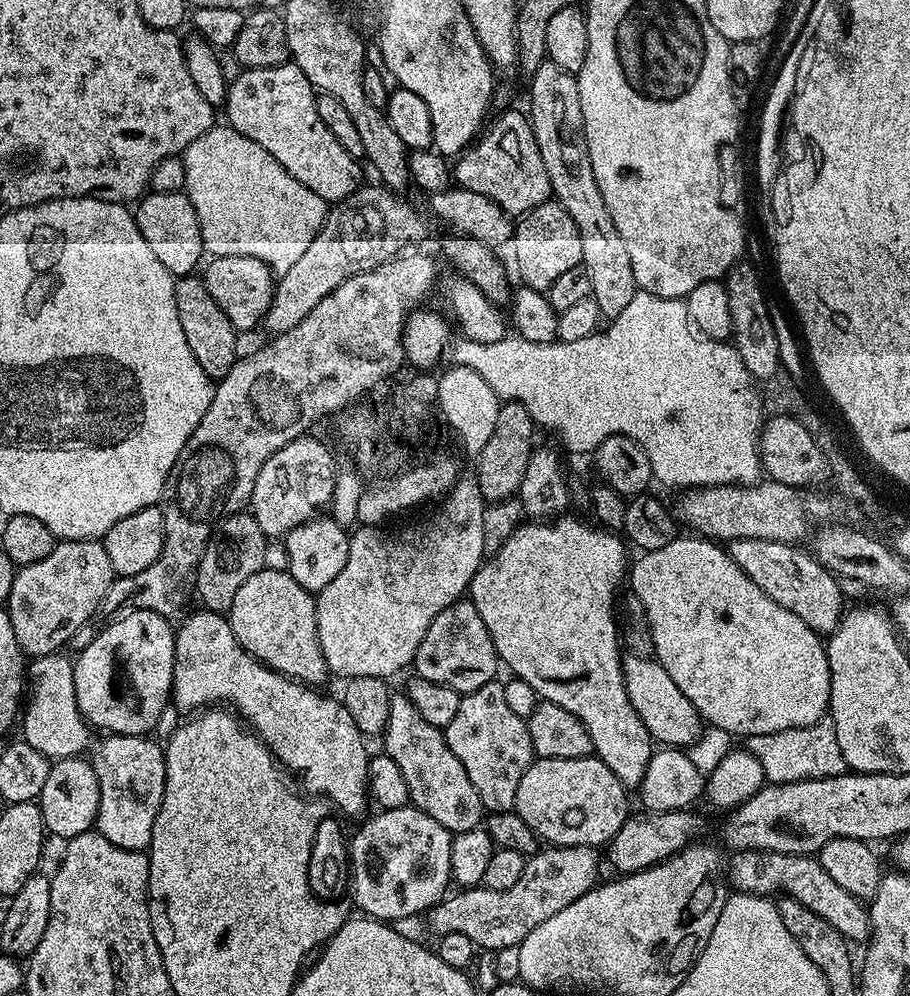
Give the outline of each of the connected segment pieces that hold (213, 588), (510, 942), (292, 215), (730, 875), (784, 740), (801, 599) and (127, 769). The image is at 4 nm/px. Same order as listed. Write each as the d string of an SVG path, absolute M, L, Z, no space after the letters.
M247 511L226 516L215 525L212 537L208 539L206 550L202 554L202 562L196 575L195 595L209 612L227 614L234 602L234 594L250 574L258 574L266 567L264 560L268 556L269 537L258 526L258 522Z
M545 847L536 855L527 857L522 870L522 878L518 878L518 882L514 882L514 886L510 886L510 890L490 890L483 886L477 886L456 890L456 893L453 891L451 894L445 895L444 899L428 909L426 913L428 928L436 938L446 934L466 934L466 938L470 938L470 942L474 942L477 949L480 950L517 947L524 941L526 934L530 934L530 930L534 930L534 926L542 926L542 922L546 922L546 918L554 918L554 914L558 914L558 910L566 910L566 906L570 906L570 902L582 898L582 894L586 894L591 888L596 887L601 879L600 860L602 864L601 853L595 848Z
M213 126L210 130L206 130L206 134L202 134L202 138L194 138L194 142L190 142L190 146L184 149L182 153L182 159L186 166L184 192L194 206L194 214L198 214L198 226L202 230L204 251L212 258L218 256L249 256L250 258L258 258L262 262L266 262L268 267L276 274L290 270L290 266L294 266L294 262L298 262L298 257L305 252L306 246L310 246L310 242L314 242L318 230L324 225L324 217L330 211L329 205L322 198L318 198L318 194L314 194L314 190L302 186L302 182L298 182L298 178L290 175L273 156L266 154L266 150L262 150L262 146L258 146L258 142L238 134L238 130L234 130L231 126L223 127Z
M741 852L731 853L732 861L726 864L726 880L736 892L748 892L752 896L775 897L775 892L781 892L781 897L797 900L808 910L814 910L826 922L834 926L844 939L867 941L870 936L868 910L865 901L854 898L847 890L842 890L826 870L822 870L819 859L812 856L795 856L781 852Z
M830 718L820 720L810 727L752 735L745 739L744 746L760 762L764 777L769 783L792 784L794 781L821 780L822 777L841 776L848 768Z
M746 538L745 540L733 540L727 545L728 557L732 559L778 606L786 606L806 626L810 626L817 634L830 634L840 625L842 607L840 608L840 584L841 581L833 576L815 555L807 556L800 546L774 542L773 540L759 540L758 538Z
M108 734L93 750L90 763L100 787L95 827L122 850L144 852L152 847L152 831L164 797L166 762L164 748L143 736Z

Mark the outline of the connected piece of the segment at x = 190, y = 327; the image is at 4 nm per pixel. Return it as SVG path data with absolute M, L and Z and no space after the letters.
M199 275L182 276L174 286L174 303L178 306L178 322L182 322L182 331L186 333L186 342L190 342L190 350L194 350L194 358L213 378L225 376L238 359L236 352L236 327L222 314L222 306L214 302L210 290L204 285Z

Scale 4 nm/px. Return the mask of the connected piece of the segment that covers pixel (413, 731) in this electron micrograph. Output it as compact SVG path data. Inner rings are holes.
M393 695L382 743L383 755L394 758L398 770L402 770L402 778L406 778L411 807L422 810L453 834L481 827L486 809L482 798L478 798L478 790L474 790L474 782L466 775L466 766L454 758L454 750L444 741L443 731L430 726L414 710L414 702L410 702L408 695Z

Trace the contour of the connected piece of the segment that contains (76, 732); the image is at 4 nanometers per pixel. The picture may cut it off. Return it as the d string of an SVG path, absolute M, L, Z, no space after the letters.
M59 651L51 652L48 656L35 657L26 668L30 677L30 691L22 708L22 720L24 716L22 740L23 743L34 746L38 754L49 758L83 753L84 735L90 732L84 715L78 710L78 702L74 694L73 657L64 655L63 651Z

